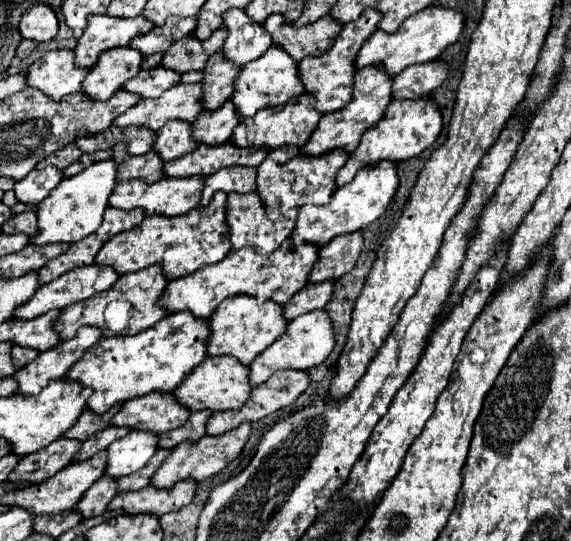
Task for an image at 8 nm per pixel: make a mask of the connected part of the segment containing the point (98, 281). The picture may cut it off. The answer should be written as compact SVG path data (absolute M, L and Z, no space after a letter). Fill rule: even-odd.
M82 266L82 268L76 268L76 270L70 270L68 274L40 286L40 290L24 304L20 306L20 310L16 310L16 318L38 318L42 314L46 314L48 310L62 310L70 304L76 304L80 300L88 300L90 296L98 294L98 292L104 292L108 290L114 282L118 280L118 274L114 272L114 268L108 268L108 266Z

